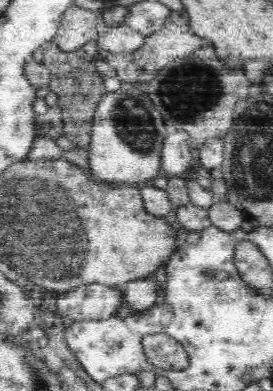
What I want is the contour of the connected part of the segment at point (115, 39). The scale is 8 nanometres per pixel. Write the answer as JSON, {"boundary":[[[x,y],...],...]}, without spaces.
{"boundary":[[[119,25],[108,29],[106,33],[97,37],[95,42],[98,51],[106,51],[108,55],[111,55],[134,51],[145,42],[145,39],[146,37],[142,33]]]}

